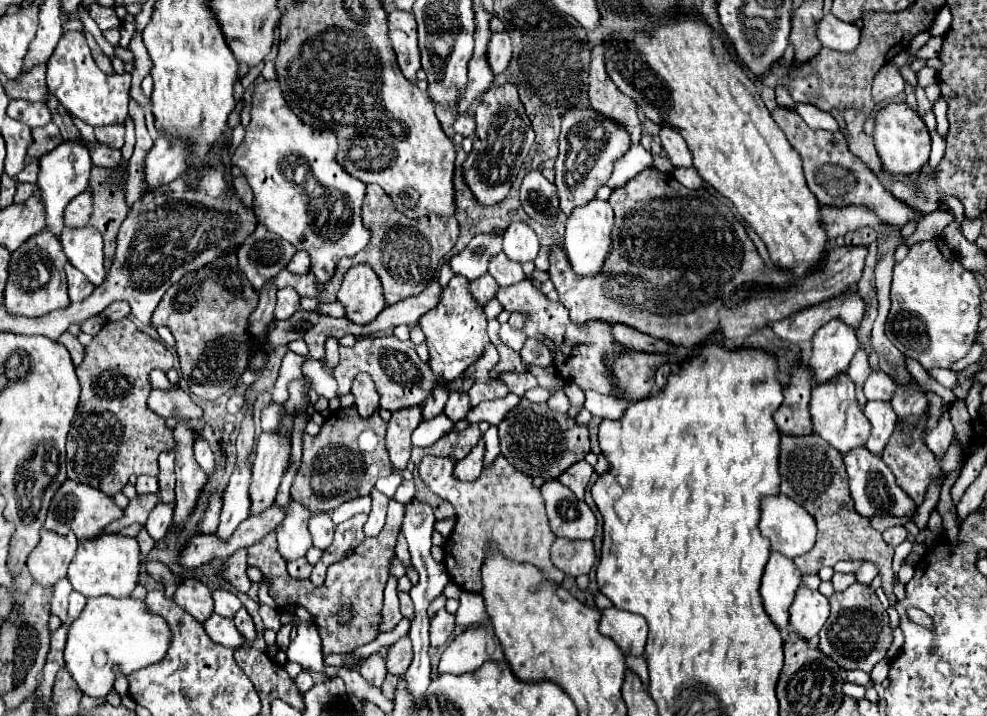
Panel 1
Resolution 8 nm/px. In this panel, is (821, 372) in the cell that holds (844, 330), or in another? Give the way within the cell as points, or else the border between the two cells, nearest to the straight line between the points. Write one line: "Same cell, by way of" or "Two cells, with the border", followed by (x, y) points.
Same cell, by way of (836, 358), (825, 372)

